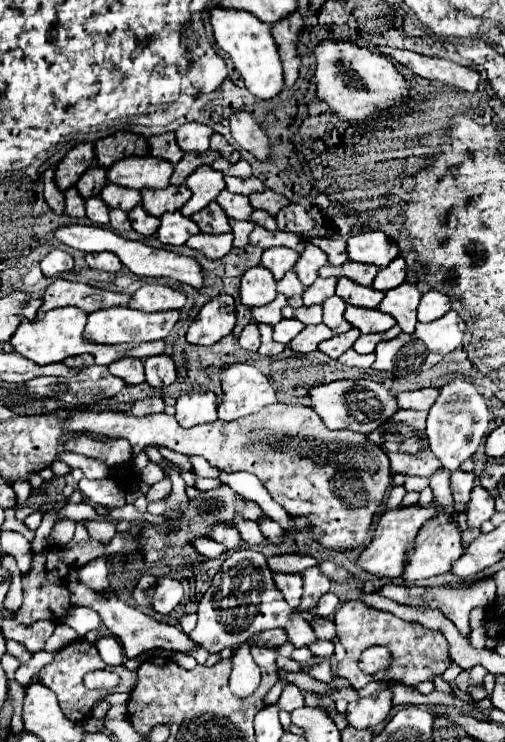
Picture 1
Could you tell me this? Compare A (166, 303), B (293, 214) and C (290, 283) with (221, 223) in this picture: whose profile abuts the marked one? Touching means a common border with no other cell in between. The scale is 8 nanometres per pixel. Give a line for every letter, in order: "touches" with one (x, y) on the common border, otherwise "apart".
A: apart
B: apart
C: apart

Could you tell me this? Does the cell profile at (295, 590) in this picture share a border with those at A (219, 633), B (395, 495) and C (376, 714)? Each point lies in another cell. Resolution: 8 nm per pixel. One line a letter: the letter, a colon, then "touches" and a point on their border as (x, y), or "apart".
A: touches (281, 592)
B: apart
C: apart

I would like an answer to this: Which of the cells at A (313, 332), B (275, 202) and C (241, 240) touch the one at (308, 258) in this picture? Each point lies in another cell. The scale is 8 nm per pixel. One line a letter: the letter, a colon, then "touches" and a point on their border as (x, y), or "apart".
A: apart
B: apart
C: apart

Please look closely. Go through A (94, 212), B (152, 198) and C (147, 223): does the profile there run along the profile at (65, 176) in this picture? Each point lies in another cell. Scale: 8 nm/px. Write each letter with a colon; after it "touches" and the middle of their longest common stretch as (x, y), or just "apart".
A: apart
B: apart
C: apart

